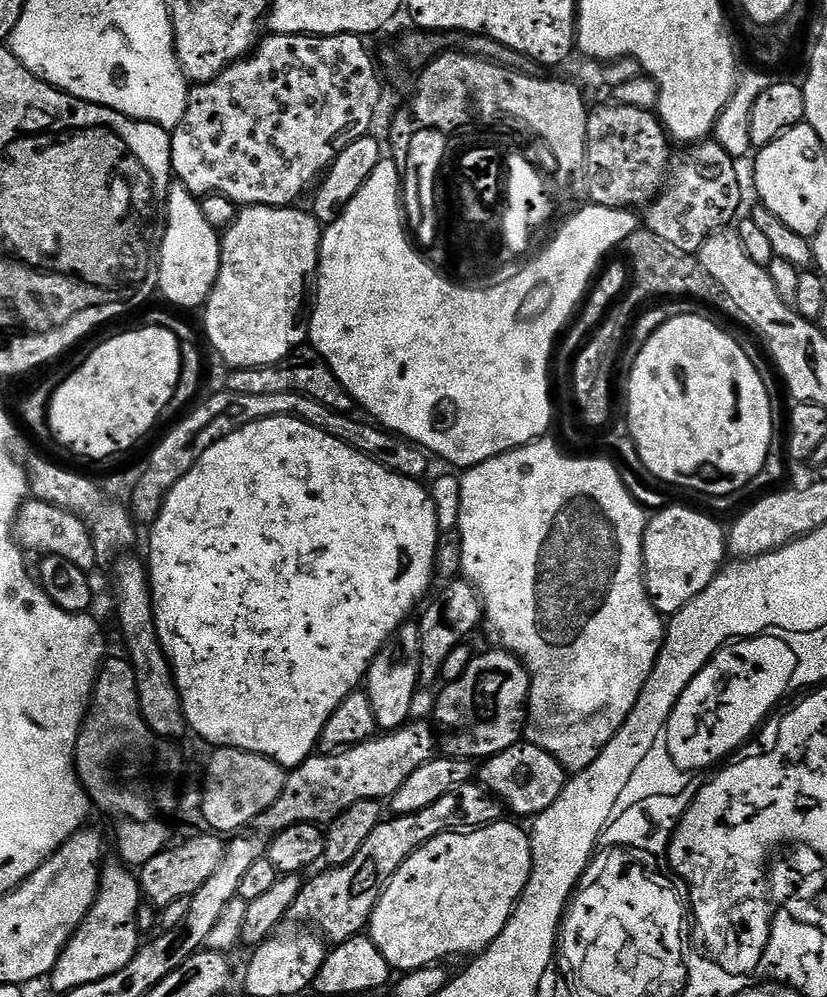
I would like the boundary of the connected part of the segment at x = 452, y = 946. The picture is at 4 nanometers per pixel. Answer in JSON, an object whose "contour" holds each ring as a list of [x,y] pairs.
{"contour":[[[497,822],[485,828],[443,832],[416,849],[393,876],[368,919],[367,935],[382,950],[382,958],[397,973],[413,972],[447,961],[447,956],[475,957],[502,934],[532,873],[532,842],[527,831],[516,824]]]}

